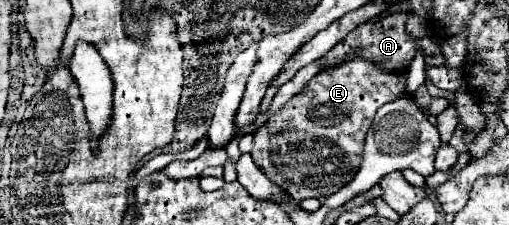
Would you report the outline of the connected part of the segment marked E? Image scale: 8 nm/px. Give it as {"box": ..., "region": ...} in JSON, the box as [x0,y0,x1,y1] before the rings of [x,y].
{"box":[251,59,407,203],"region":[[[353,59],[331,71],[317,73],[303,87],[301,93],[297,93],[293,99],[289,99],[279,113],[275,113],[265,125],[261,125],[253,133],[255,145],[253,145],[251,157],[255,159],[255,165],[275,185],[283,187],[283,191],[287,191],[287,195],[291,195],[297,203],[307,197],[327,197],[327,195],[339,191],[343,185],[347,185],[353,179],[353,175],[359,167],[365,133],[375,117],[375,111],[381,105],[385,105],[401,95],[407,95],[405,73],[383,71],[365,59]]]}

